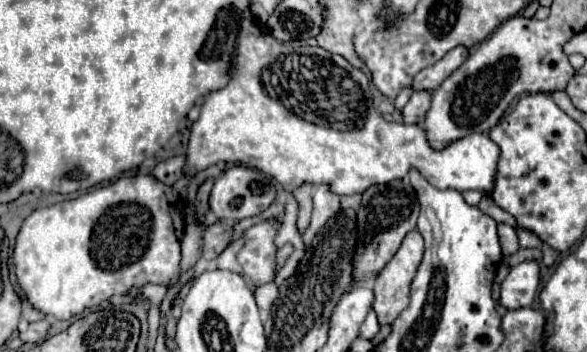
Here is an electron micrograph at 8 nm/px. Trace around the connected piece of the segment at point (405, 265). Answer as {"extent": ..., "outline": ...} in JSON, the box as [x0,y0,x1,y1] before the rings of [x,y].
{"extent":[373,230,423,324],"outline":[[[417,230],[409,232],[401,244],[401,248],[397,250],[397,254],[391,258],[391,262],[377,274],[375,284],[373,284],[373,292],[375,292],[375,300],[373,300],[373,310],[377,314],[379,324],[391,324],[409,304],[409,286],[411,280],[417,272],[417,266],[423,258],[423,238],[419,236]]]}

